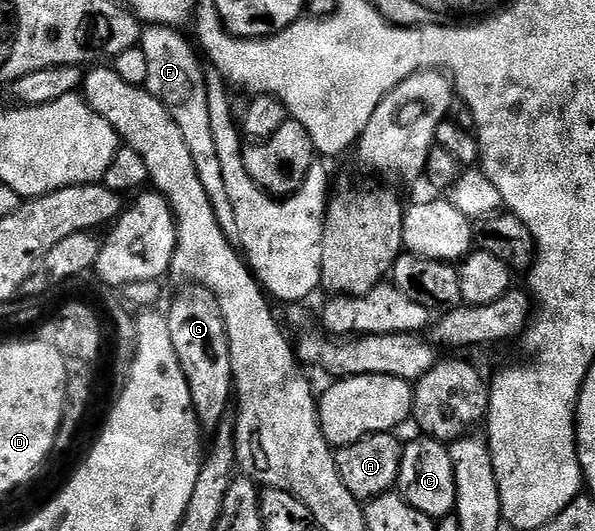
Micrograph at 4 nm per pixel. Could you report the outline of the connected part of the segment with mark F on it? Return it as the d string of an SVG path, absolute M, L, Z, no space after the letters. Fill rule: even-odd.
M150 24L144 28L140 39L140 47L145 53L145 61L148 62L148 76L144 87L151 96L165 105L165 109L169 110L169 115L173 117L173 121L184 134L185 141L188 142L189 153L192 154L197 168L197 175L213 205L219 227L230 243L237 245L240 241L237 221L234 220L233 205L230 204L229 196L226 194L225 181L222 180L221 161L218 160L213 129L210 128L205 70L203 71L201 67L198 50L181 34L183 33L174 27L159 24Z

